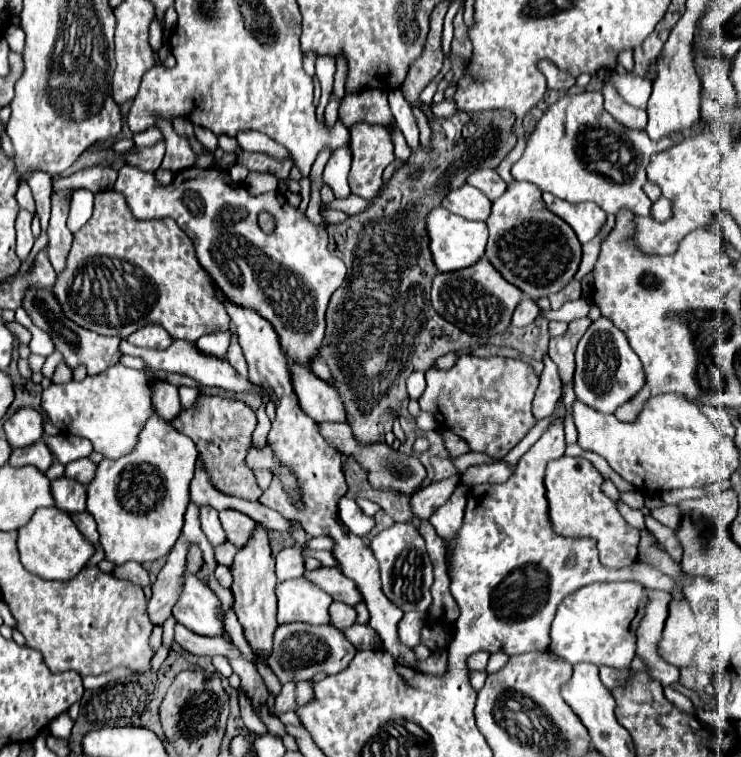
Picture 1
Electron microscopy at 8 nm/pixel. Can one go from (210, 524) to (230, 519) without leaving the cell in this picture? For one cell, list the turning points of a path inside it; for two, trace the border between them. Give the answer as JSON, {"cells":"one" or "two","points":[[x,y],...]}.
{"cells":"two","points":[[218,511],[218,517],[220,518],[221,526],[225,531],[227,541]]}

